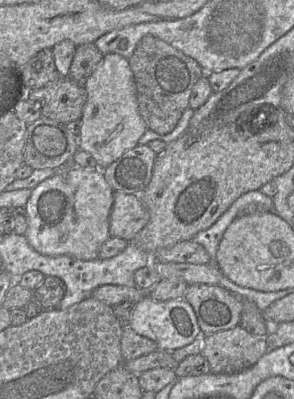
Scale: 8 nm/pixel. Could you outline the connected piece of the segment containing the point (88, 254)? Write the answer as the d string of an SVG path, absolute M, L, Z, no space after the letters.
M74 165L45 179L32 189L25 205L28 214L25 236L29 244L46 256L68 255L80 260L98 258L100 247L110 237L113 193L100 168Z

